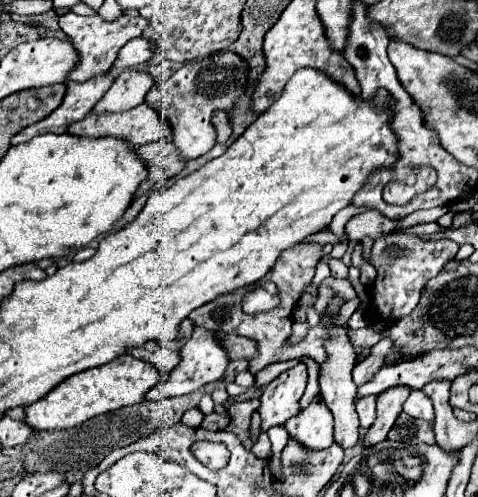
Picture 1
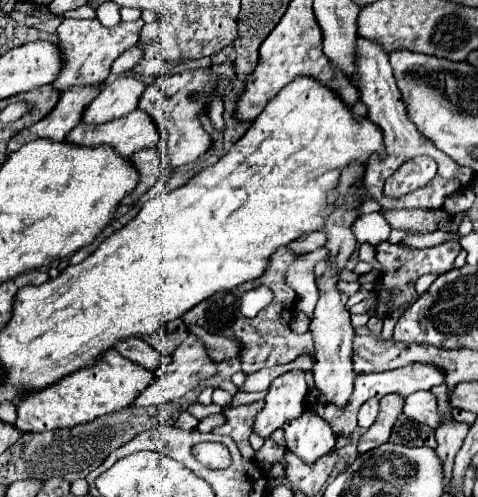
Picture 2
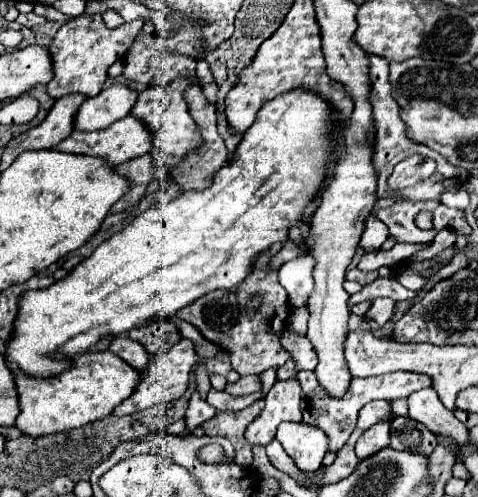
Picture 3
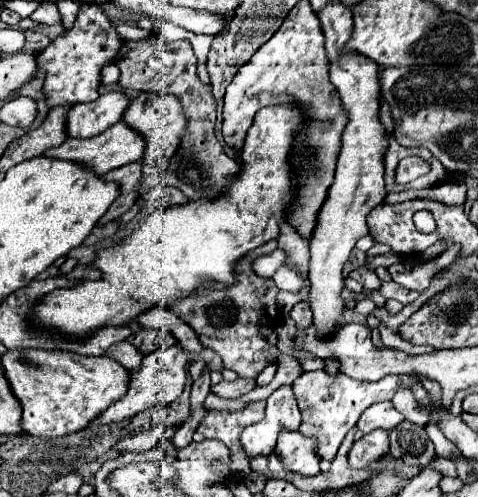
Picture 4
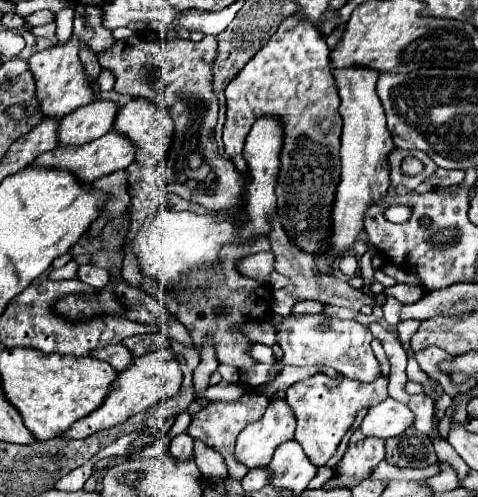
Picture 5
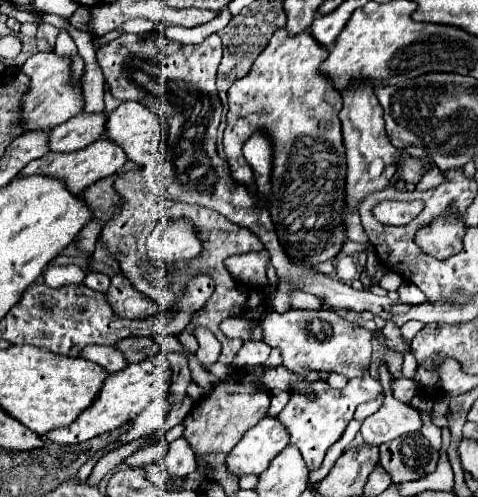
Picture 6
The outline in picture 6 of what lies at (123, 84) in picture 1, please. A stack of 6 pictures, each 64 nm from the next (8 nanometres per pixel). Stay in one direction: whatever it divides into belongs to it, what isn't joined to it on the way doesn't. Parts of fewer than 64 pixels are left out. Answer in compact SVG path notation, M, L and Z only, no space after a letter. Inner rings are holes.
M78 114L48 134L50 152L76 152L86 148L104 136L104 116L100 114Z

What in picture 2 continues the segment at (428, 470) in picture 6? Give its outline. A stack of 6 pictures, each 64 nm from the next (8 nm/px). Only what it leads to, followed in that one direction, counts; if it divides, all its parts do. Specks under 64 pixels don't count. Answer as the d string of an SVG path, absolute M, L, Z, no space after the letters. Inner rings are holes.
M400 414L396 418L396 422L394 422L390 442L394 442L394 444L408 444L408 446L436 448L436 444L434 444L434 430L424 426L424 424L420 424L420 422L408 420L408 416L404 416L404 414Z

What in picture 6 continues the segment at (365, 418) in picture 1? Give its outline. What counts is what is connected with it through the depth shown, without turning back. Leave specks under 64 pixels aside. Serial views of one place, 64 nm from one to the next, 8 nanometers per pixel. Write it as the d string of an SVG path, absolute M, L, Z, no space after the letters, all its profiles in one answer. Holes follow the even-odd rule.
M386 363L379 367L380 382L384 387L384 404L382 408L368 416L362 424L362 438L364 444L368 446L380 446L384 442L396 440L398 436L410 434L410 432L418 432L422 428L422 418L418 414L418 410L414 410L412 406L398 402L391 391L392 376L388 370Z

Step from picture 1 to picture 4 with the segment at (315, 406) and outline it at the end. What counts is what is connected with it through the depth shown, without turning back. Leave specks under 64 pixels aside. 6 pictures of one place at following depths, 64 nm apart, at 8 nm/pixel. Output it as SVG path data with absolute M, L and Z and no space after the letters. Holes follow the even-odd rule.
M282 432L276 444L276 454L288 472L300 476L316 476L320 472L320 460L316 460L316 452L312 452L312 440L298 432Z

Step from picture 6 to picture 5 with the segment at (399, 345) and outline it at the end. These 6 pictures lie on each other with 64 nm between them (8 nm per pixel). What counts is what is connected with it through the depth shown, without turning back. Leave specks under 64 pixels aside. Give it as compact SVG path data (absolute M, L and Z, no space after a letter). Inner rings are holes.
M387 296L383 305L383 317L388 324L397 324L399 322L400 310L403 304L396 298Z

